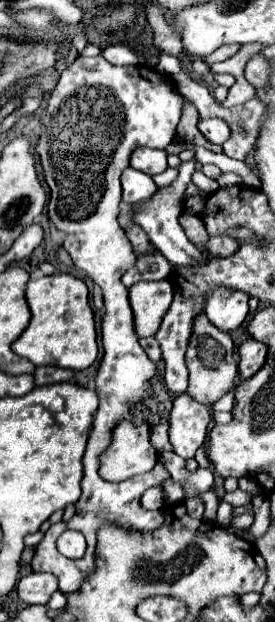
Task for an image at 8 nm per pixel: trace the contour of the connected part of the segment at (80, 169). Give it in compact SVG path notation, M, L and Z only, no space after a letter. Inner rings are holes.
M79 56L73 64L69 64L51 96L49 96L49 104L45 110L45 118L43 118L43 134L39 136L39 142L35 146L35 152L41 160L41 168L43 168L43 178L51 190L51 202L47 204L47 214L51 224L65 232L65 240L63 240L63 248L69 252L73 264L77 270L85 272L87 278L91 278L101 290L103 290L103 300L105 300L105 324L103 324L103 360L99 366L99 374L95 378L97 384L97 392L101 398L99 410L95 414L93 420L93 430L87 442L87 450L83 456L83 494L77 500L77 510L75 516L68 522L59 522L51 525L51 528L45 532L45 538L41 540L41 544L37 546L37 554L31 562L31 568L35 572L51 572L59 578L59 590L63 594L75 594L81 590L83 582L93 574L95 570L95 546L97 546L97 532L103 524L111 522L121 522L123 528L133 528L133 530L157 530L163 526L165 518L163 518L163 510L145 510L139 504L141 494L151 488L157 486L159 482L163 482L165 478L169 478L169 472L163 468L163 464L157 464L151 472L145 472L143 476L133 476L131 480L119 482L119 484L109 484L103 478L99 478L97 468L99 468L99 454L107 448L109 438L111 438L111 428L123 420L133 416L133 420L145 420L139 412L131 410L127 406L127 402L135 402L139 404L139 398L145 396L149 392L149 378L155 376L155 364L147 358L147 354L143 352L143 348L137 342L137 334L133 328L133 312L127 300L127 288L121 284L121 276L127 268L131 268L135 264L135 254L131 248L131 242L127 240L125 232L121 230L117 216L119 216L119 202L121 202L121 182L119 176L121 172L129 166L129 156L137 146L149 146L149 148L165 148L173 136L175 136L175 128L179 124L179 116L181 116L181 94L175 90L175 86L169 82L169 78L161 76L159 72L151 70L149 72L141 66L113 66L107 60L103 60L103 56L97 58L85 58ZM69 530L81 530L83 536L87 538L87 552L81 560L69 560L63 554L59 554L55 542L57 536L61 536L61 532Z

